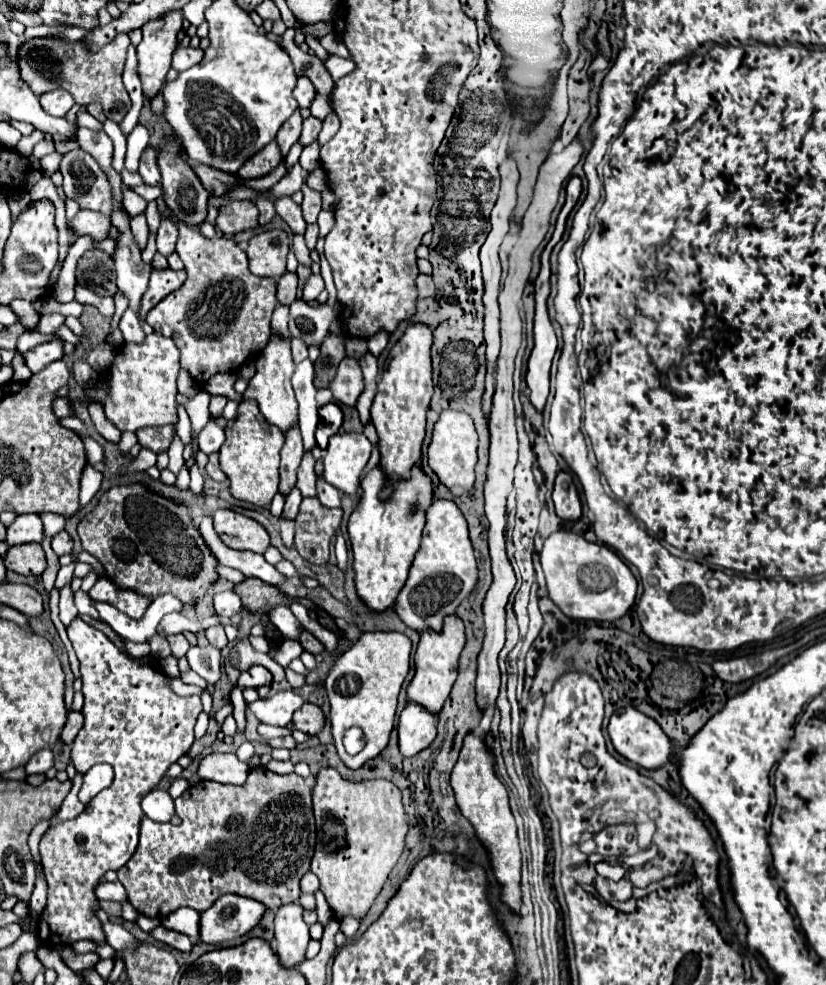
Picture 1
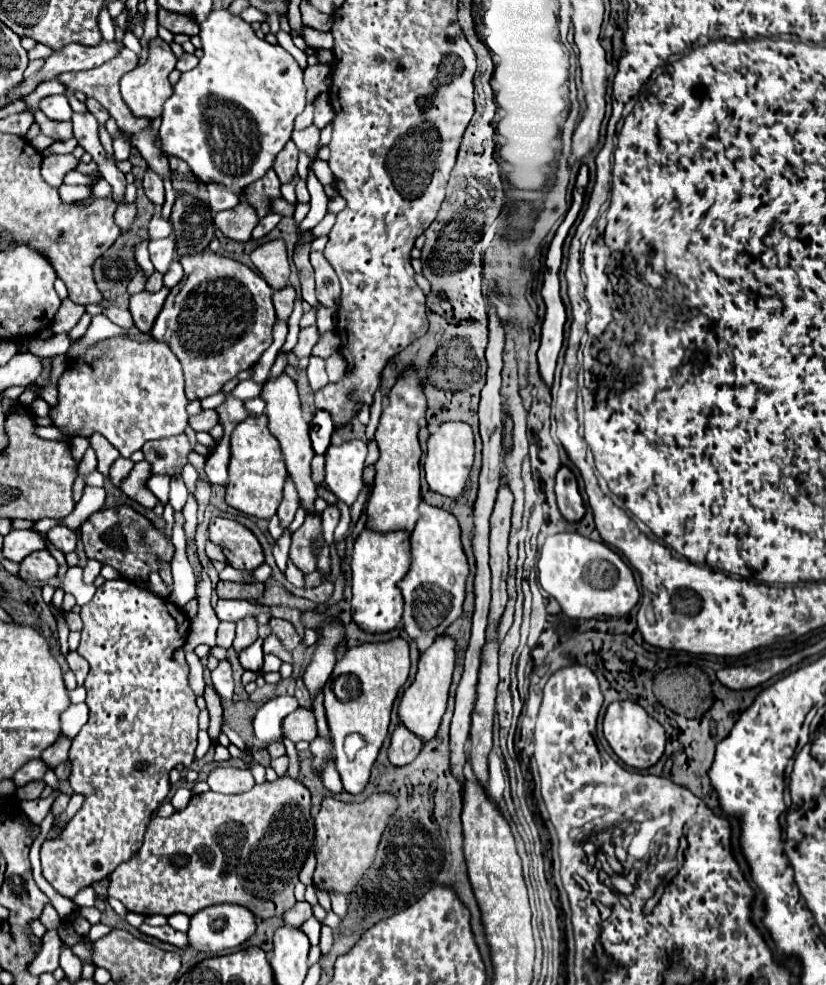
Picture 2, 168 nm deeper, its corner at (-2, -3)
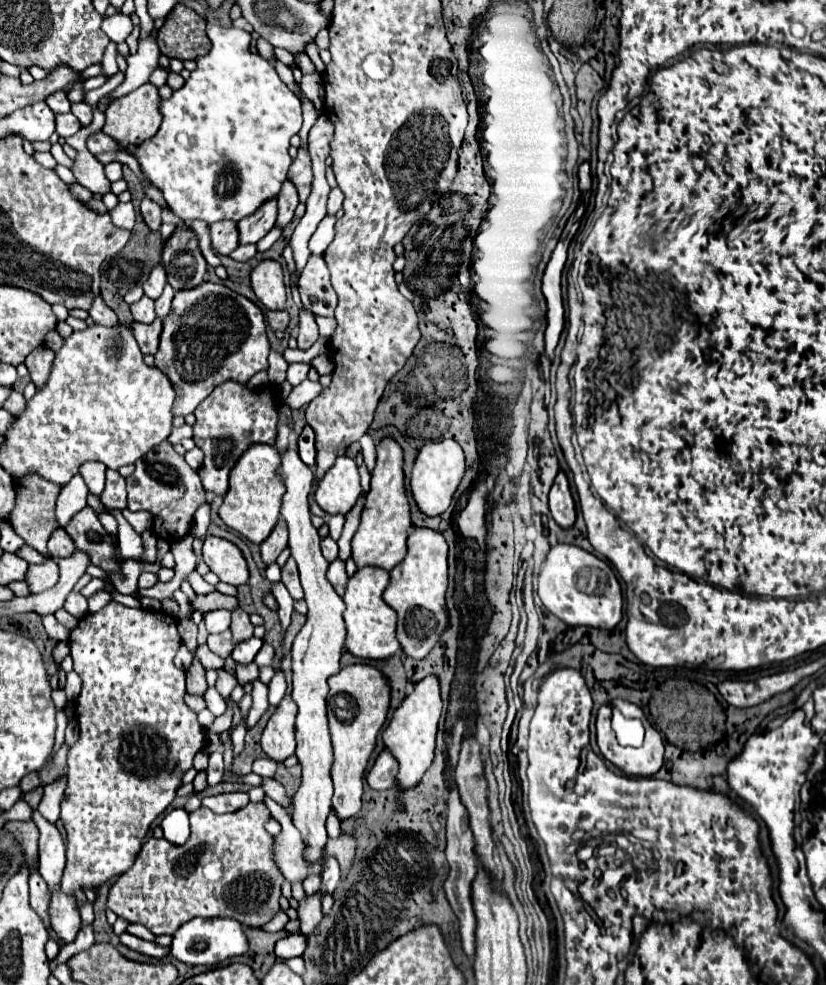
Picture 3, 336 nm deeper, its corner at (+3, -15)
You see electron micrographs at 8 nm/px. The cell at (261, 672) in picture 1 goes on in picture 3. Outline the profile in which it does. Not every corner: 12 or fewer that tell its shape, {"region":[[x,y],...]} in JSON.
{"region":[[257,637],[237,643],[231,657],[251,663],[263,645]]}

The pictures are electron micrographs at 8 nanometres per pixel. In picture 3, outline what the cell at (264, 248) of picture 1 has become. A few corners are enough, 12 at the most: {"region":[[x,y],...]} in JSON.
{"region":[[261,261],[251,287],[267,309],[285,309],[283,269]]}

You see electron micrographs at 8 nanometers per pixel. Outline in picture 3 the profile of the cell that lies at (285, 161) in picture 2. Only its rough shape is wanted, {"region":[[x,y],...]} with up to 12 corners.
{"region":[[291,181],[283,183],[277,197],[279,217],[277,227],[293,219],[295,207],[299,203],[297,191]]}

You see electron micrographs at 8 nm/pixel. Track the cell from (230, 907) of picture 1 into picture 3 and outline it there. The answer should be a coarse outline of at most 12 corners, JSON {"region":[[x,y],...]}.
{"region":[[191,919],[169,953],[187,965],[217,965],[247,951],[235,919]]}

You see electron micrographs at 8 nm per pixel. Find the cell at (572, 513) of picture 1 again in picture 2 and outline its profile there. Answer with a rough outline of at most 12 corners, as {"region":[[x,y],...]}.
{"region":[[568,467],[556,475],[558,509],[566,521],[584,517],[578,483]]}

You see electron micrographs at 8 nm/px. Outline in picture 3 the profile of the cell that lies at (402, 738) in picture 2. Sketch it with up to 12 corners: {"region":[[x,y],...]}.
{"region":[[383,751],[371,771],[367,785],[385,791],[395,785],[397,761]]}

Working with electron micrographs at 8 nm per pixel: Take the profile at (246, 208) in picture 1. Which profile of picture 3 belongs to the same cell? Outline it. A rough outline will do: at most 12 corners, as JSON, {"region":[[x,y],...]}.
{"region":[[233,221],[209,225],[211,247],[217,255],[229,255],[237,245]]}

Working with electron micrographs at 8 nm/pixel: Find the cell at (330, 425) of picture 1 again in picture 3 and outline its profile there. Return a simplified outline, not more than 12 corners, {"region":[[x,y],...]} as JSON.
{"region":[[311,427],[299,435],[297,451],[309,467],[315,465],[315,435]]}

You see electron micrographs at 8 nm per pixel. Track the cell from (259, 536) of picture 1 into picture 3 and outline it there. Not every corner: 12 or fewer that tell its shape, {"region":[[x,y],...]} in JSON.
{"region":[[207,535],[203,561],[223,583],[249,581],[231,541]]}

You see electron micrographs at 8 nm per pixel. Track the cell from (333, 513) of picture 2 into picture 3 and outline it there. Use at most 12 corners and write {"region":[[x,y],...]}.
{"region":[[331,537],[321,541],[321,553],[331,563],[337,559],[337,543]]}

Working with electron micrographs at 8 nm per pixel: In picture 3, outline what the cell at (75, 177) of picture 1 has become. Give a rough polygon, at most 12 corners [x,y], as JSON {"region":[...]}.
{"region":[[57,142],[51,145],[51,154],[58,164],[72,169],[74,160]]}

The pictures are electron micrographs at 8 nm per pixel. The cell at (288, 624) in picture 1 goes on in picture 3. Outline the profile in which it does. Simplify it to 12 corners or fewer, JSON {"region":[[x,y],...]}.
{"region":[[225,609],[205,613],[209,633],[223,633],[231,625]]}

